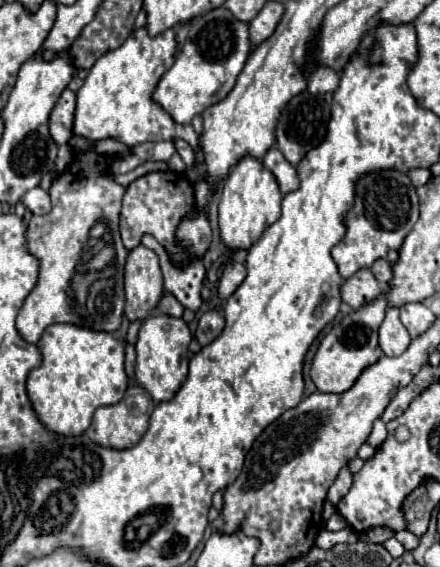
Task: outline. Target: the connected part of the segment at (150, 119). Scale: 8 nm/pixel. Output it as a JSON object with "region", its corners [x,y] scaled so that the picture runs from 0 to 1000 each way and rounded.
{"region":[[[330,48],[307,51],[280,72],[280,79],[243,90],[202,122],[189,153],[175,160],[166,235],[211,249],[261,242],[289,259],[307,259],[334,249],[398,245],[402,217],[366,185],[348,178],[348,160],[366,132],[393,115],[398,97],[398,51],[380,51],[352,65],[343,65]]]}

